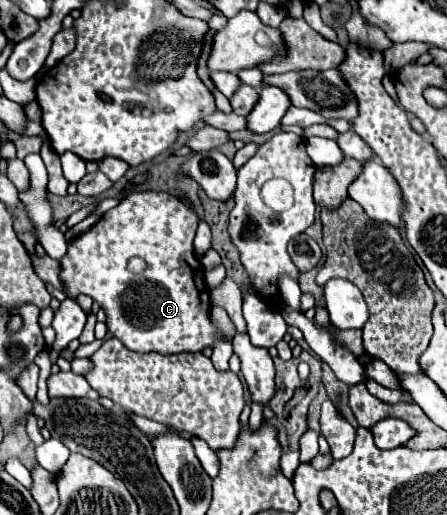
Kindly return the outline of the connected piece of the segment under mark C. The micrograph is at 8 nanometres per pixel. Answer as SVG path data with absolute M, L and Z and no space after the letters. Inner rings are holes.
M142 191L126 195L122 203L104 213L94 227L76 235L68 243L68 251L60 259L60 279L66 287L66 297L92 297L106 311L108 331L136 353L196 353L208 347L212 349L220 337L230 341L230 337L210 319L210 291L204 283L204 267L192 247L198 223L198 215L170 193ZM134 255L144 257L146 261L146 269L138 275L130 273L126 267Z

